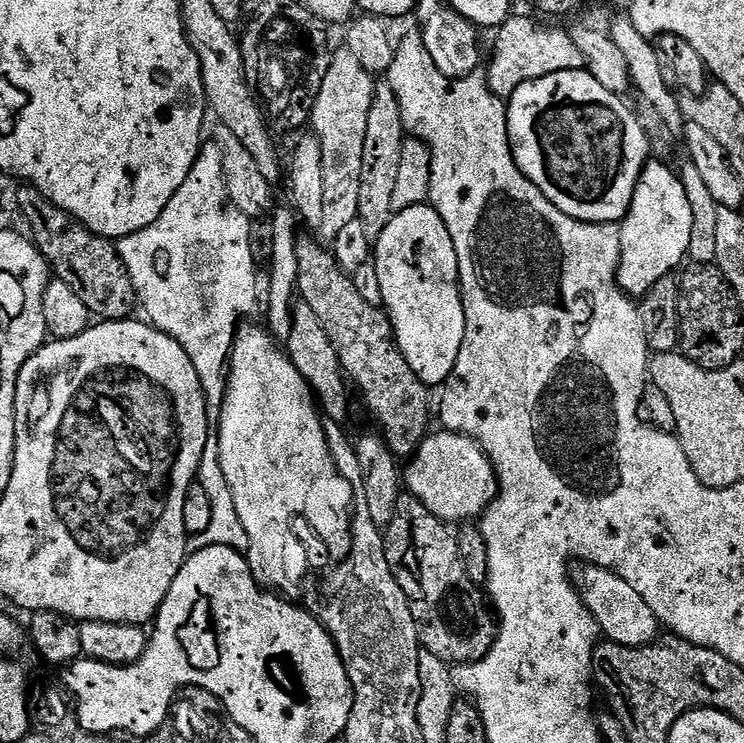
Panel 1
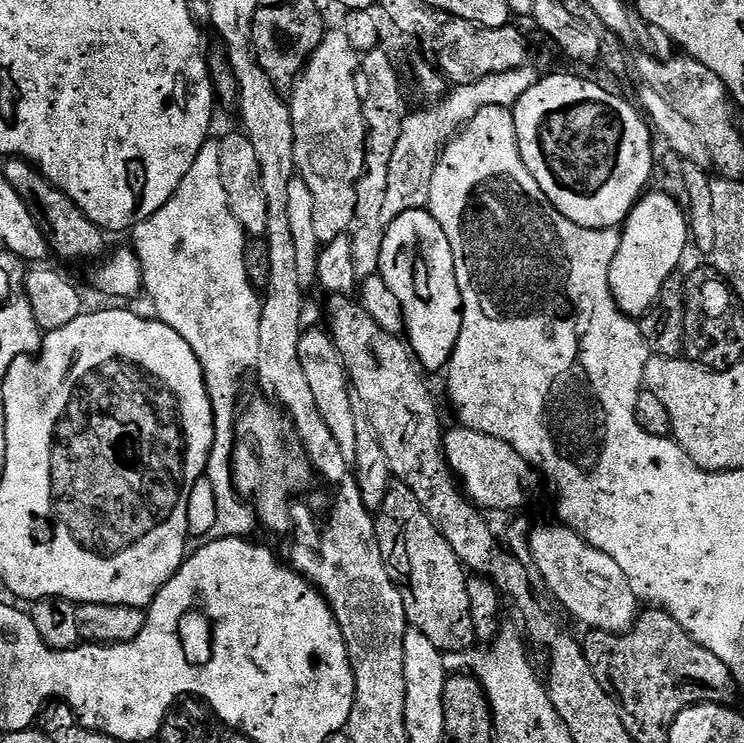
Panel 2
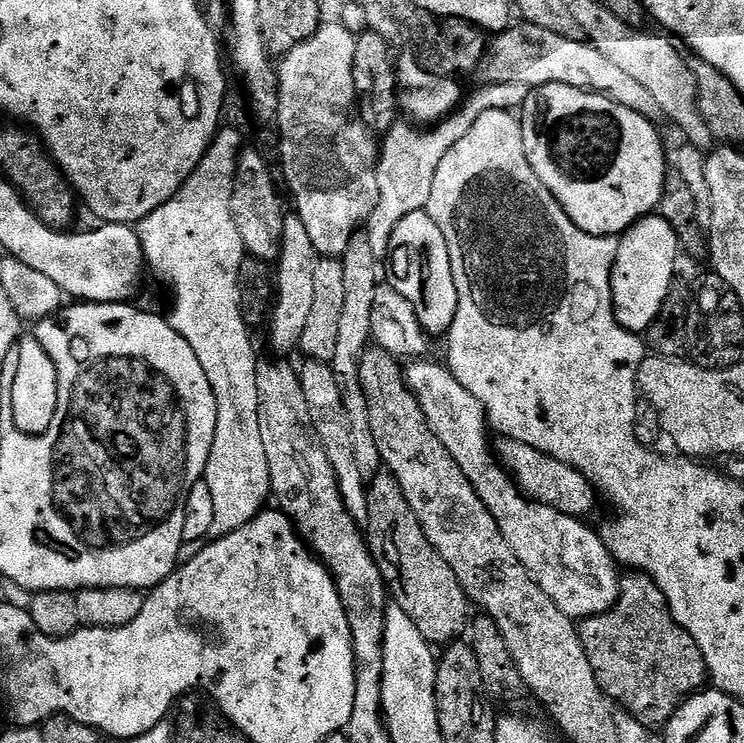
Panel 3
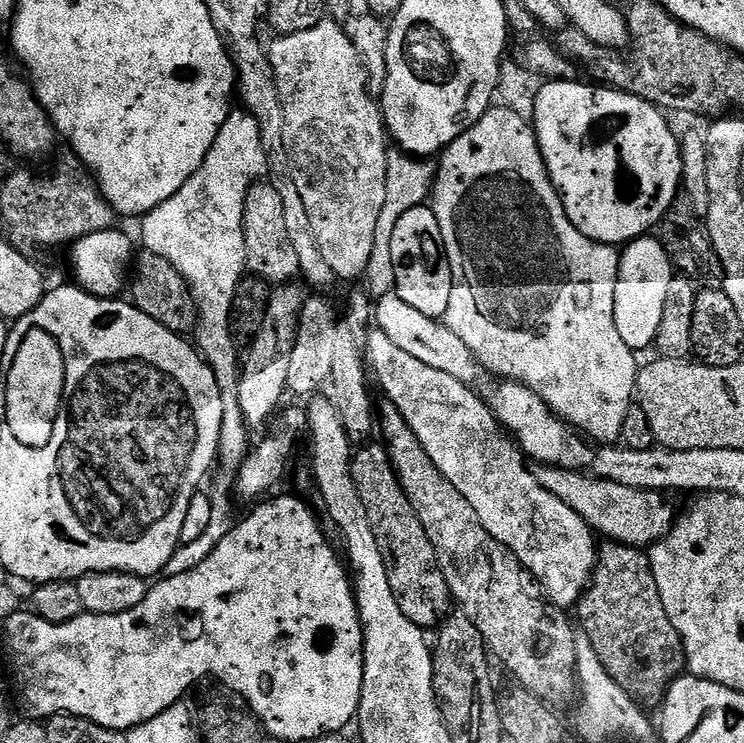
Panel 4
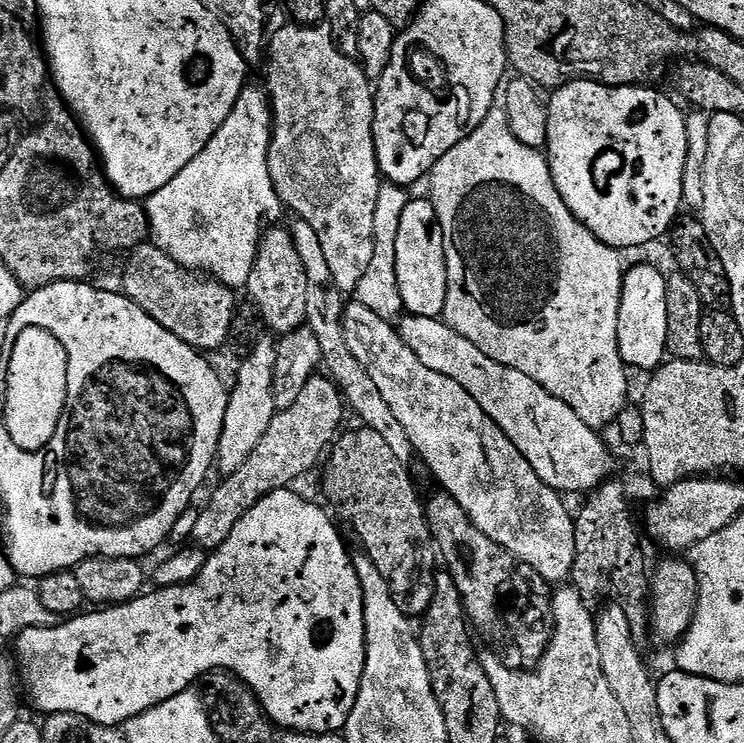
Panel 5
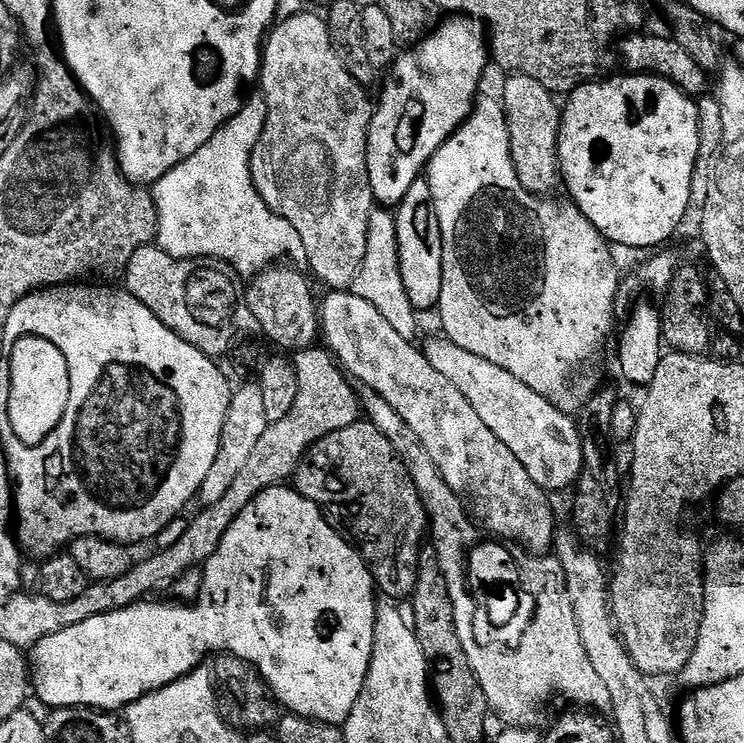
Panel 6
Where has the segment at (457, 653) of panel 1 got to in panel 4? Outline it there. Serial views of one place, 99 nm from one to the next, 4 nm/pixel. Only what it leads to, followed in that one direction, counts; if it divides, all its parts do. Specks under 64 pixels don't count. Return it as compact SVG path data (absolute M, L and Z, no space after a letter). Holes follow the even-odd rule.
M380 442L372 443L355 449L352 457L354 486L358 490L358 498L362 498L362 506L366 506L366 518L370 518L378 550L382 550L382 562L386 566L390 590L394 592L398 610L402 610L402 614L406 614L406 618L419 628L432 630L449 615L448 607L454 604L452 591L448 588L440 563L436 561L434 546L396 477L387 447Z

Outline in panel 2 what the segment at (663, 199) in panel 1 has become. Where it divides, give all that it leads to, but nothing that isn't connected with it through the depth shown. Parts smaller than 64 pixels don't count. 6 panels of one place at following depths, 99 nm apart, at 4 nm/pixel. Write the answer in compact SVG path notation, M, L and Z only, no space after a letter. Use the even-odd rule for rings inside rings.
M657 190L641 196L622 225L618 254L614 254L614 262L610 262L610 294L625 316L643 318L648 315L660 297L662 286L670 277L677 275L676 267L687 248L690 248L690 229L685 209L674 198Z

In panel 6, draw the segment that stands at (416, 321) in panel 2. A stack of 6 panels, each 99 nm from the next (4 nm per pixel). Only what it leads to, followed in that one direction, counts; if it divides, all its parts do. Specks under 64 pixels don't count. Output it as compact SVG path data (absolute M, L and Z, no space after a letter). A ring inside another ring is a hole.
M427 179L416 180L394 212L397 224L398 258L404 289L417 310L435 309L442 294L442 230Z

